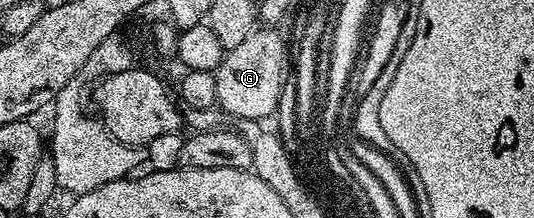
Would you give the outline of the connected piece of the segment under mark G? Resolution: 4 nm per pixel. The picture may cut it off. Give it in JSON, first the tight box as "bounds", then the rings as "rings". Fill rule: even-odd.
{"bounds":[214,28,293,120],"rings":[[[257,28],[237,48],[226,51],[223,56],[223,63],[218,70],[214,71],[215,83],[217,84],[217,106],[224,115],[235,118],[247,118],[243,120],[263,120],[279,110],[283,101],[283,89],[289,86],[289,75],[293,70],[293,58],[287,55],[287,46],[279,34],[274,34],[274,29]]]}

